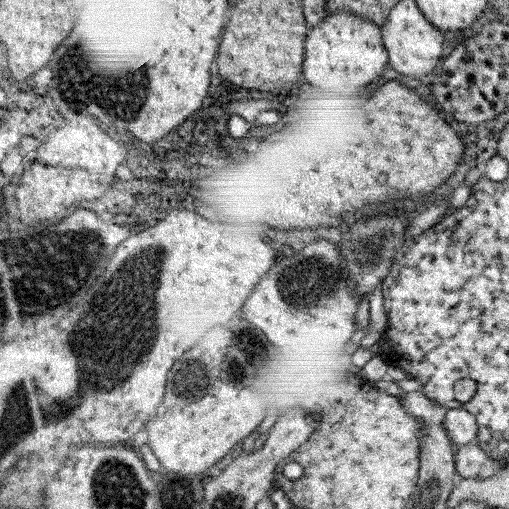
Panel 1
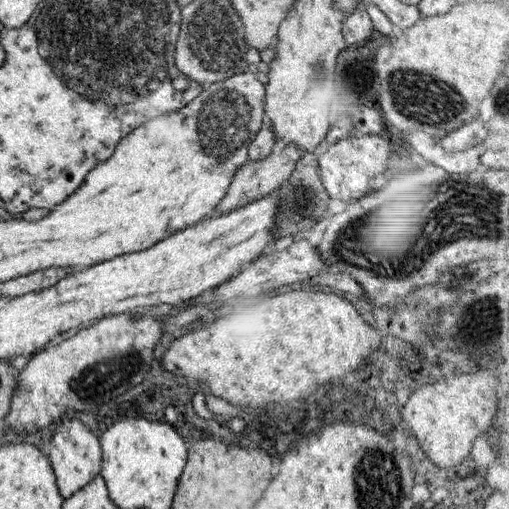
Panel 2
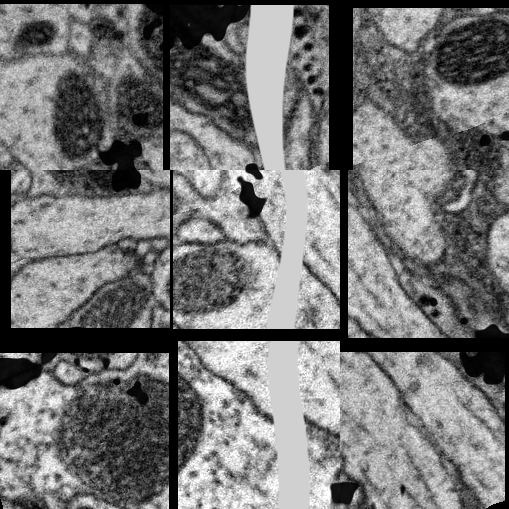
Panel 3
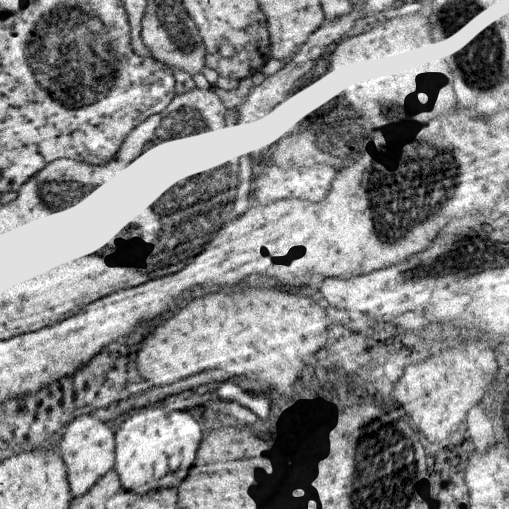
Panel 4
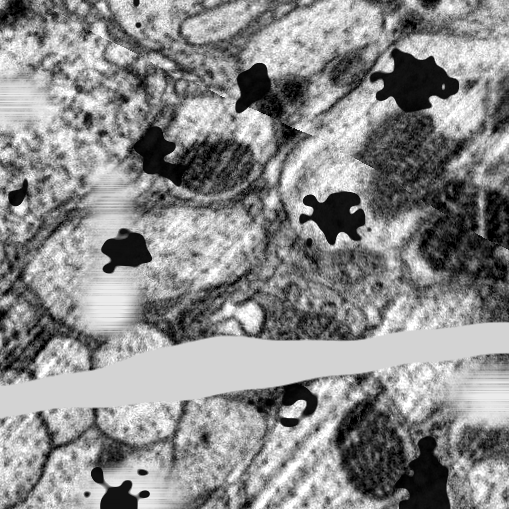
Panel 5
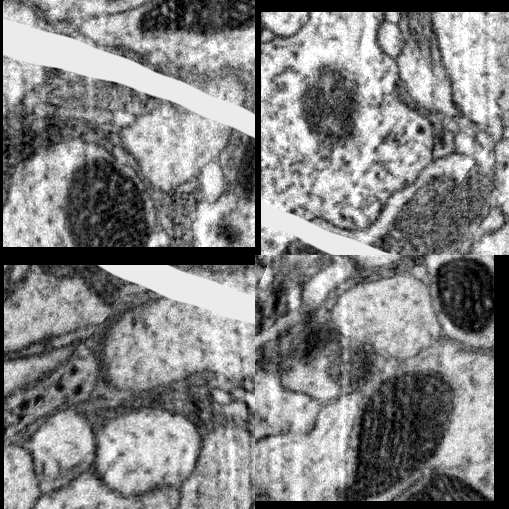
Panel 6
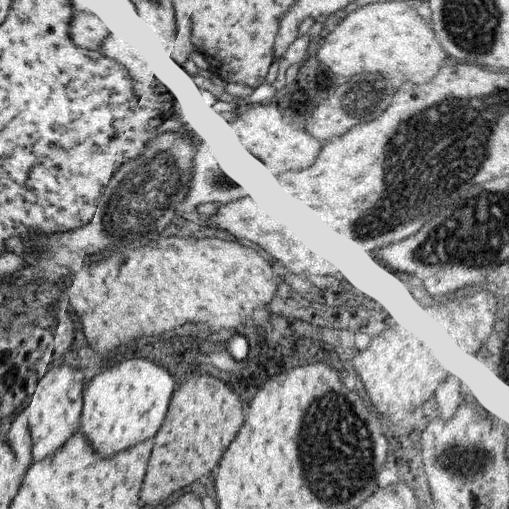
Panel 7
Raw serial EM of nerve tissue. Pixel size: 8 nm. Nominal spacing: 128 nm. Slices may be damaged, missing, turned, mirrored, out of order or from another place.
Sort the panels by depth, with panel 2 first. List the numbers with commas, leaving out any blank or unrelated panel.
2, 3, 4, 6, 7, 1, 5

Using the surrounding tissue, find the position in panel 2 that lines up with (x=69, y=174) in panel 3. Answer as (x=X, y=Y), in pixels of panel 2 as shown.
(x=358, y=46)

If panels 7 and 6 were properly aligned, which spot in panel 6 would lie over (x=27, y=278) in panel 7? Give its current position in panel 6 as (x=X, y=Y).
(x=35, y=312)

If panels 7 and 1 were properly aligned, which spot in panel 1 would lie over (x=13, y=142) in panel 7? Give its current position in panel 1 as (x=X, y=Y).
(x=489, y=313)

